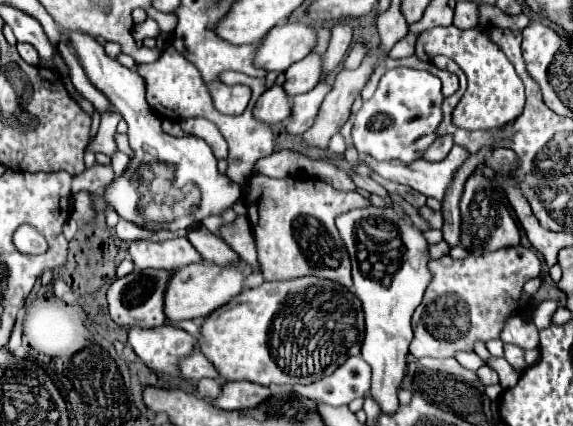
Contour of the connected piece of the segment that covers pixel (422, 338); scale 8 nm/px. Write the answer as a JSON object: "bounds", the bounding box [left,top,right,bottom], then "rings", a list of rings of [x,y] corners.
{"bounds":[410,245,540,357],"rings":[[[522,245],[498,249],[492,253],[472,255],[466,259],[452,259],[450,255],[430,261],[434,279],[430,281],[424,301],[418,305],[412,317],[414,339],[410,353],[420,357],[452,357],[456,351],[472,351],[476,339],[488,341],[500,337],[502,327],[512,311],[524,309],[528,297],[522,293],[522,285],[528,279],[540,277],[540,259],[532,249]]]}

